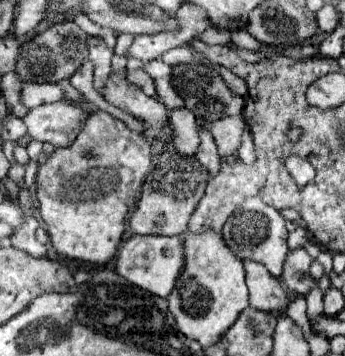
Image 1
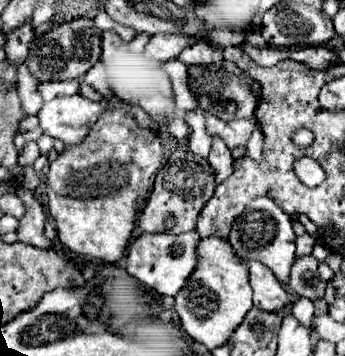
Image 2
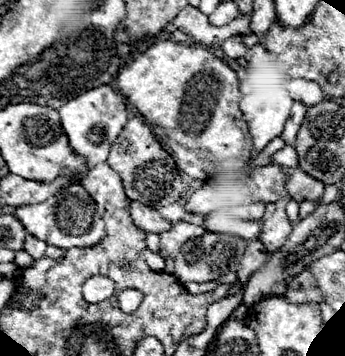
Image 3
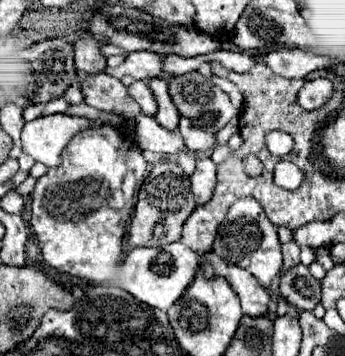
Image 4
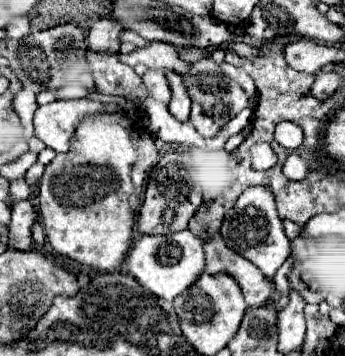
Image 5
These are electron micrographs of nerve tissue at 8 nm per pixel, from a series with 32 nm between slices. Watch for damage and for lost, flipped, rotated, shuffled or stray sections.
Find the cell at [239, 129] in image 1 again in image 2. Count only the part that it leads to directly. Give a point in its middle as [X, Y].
[237, 135]

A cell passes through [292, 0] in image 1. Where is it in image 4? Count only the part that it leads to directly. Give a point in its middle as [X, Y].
[273, 14]

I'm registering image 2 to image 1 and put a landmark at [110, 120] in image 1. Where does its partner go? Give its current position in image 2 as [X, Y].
[121, 117]

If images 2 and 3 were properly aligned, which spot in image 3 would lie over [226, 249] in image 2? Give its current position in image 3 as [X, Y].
[73, 179]

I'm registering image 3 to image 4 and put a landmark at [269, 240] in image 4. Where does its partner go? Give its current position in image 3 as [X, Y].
[56, 235]

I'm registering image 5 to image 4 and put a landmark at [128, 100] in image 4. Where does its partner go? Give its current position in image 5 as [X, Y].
[140, 87]

